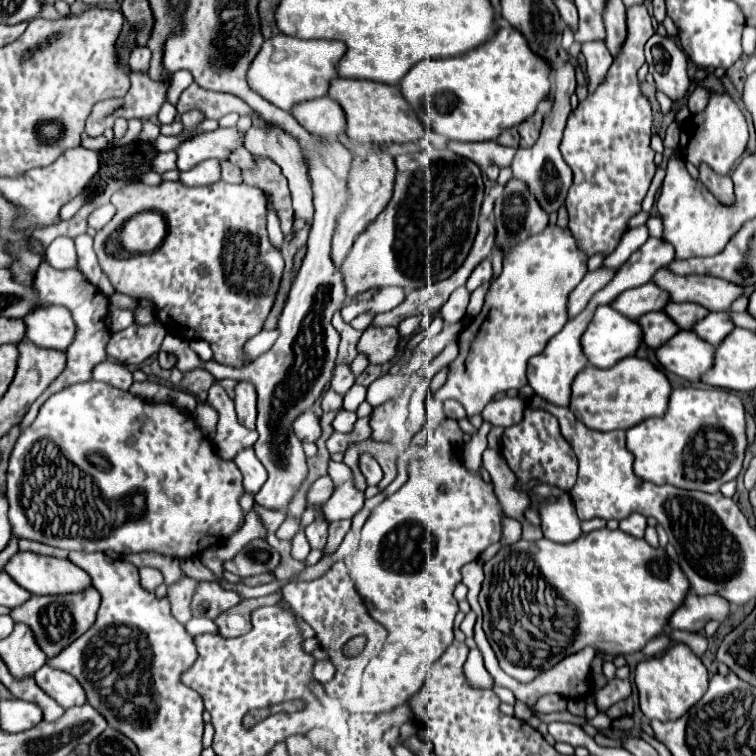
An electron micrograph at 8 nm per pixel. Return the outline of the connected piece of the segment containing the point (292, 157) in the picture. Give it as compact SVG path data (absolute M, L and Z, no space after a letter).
M250 128L246 132L246 142L244 142L246 150L254 156L268 156L270 160L274 160L286 180L288 180L288 186L290 186L290 192L292 192L292 208L294 208L294 218L302 218L306 222L306 226L312 224L312 216L314 216L314 206L312 206L312 190L310 190L310 180L308 180L308 172L306 172L306 166L304 166L304 158L300 156L300 148L296 148L296 140L288 140L288 134L286 132L280 132L278 128L272 128L266 132L266 130L260 130L260 128Z

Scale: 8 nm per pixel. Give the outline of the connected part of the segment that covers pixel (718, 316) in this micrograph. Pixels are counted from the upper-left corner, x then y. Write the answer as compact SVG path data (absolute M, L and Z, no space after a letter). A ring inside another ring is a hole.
M708 312L708 316L704 320L698 320L690 330L710 342L710 344L720 344L720 340L724 340L724 336L728 336L728 332L732 332L734 324L728 318L728 314L724 312Z

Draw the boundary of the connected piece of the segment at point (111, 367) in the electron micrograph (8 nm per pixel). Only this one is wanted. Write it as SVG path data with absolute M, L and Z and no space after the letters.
M114 360L100 362L94 368L94 374L96 374L96 380L112 384L112 386L116 386L120 390L128 390L132 386L132 372L124 364L118 364Z

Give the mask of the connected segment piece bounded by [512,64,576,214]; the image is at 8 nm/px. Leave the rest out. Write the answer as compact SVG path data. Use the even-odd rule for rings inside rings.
M560 64L554 70L554 80L556 80L556 84L554 84L554 106L544 118L544 126L542 126L538 142L532 148L518 148L518 152L516 152L514 160L512 160L514 178L524 180L532 188L532 194L540 200L540 206L548 214L556 212L564 204L568 188L572 184L572 170L562 160L560 150L558 150L560 136L562 136L562 130L564 130L564 120L568 118L568 112L570 112L570 94L576 88L576 78L574 78L572 64Z

